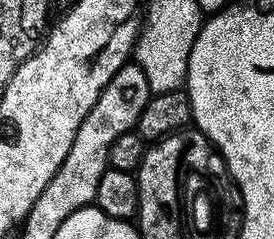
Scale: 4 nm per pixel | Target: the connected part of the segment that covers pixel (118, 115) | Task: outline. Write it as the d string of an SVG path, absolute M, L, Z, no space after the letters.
M130 64L124 69L116 68L113 79L105 87L105 91L101 91L89 115L85 115L73 139L73 147L69 147L69 155L65 155L65 163L61 163L57 175L47 185L46 191L39 196L39 205L47 208L47 217L51 223L61 222L73 215L73 211L90 206L94 202L97 183L101 183L101 175L109 167L112 147L116 141L138 126L141 111L145 111L148 101L153 96L138 64Z

